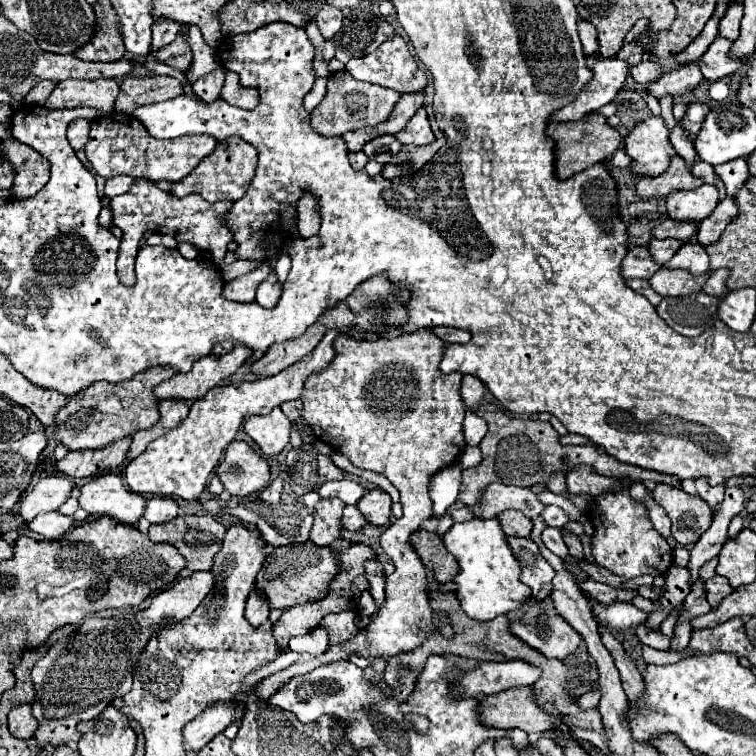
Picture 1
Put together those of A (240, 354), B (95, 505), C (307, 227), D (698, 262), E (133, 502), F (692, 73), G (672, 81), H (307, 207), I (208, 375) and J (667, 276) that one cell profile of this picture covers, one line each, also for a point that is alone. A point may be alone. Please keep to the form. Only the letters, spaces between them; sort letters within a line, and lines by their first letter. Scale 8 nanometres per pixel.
A I
B E
C H
D
F G
J

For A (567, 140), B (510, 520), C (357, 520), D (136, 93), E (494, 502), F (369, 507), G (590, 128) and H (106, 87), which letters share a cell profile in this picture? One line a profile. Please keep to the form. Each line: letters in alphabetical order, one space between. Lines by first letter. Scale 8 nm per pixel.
A G
B
C
D
E
F
H

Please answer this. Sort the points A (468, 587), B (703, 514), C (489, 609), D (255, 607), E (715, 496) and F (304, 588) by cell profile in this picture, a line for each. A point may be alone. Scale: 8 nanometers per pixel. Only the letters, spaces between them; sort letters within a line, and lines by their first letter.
A C
B
D
E
F

